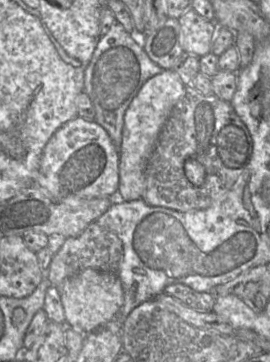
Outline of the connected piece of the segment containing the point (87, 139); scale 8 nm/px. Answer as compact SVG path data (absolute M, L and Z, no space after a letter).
M77 117L59 128L45 145L34 183L60 201L111 197L119 186L118 148L97 122Z

